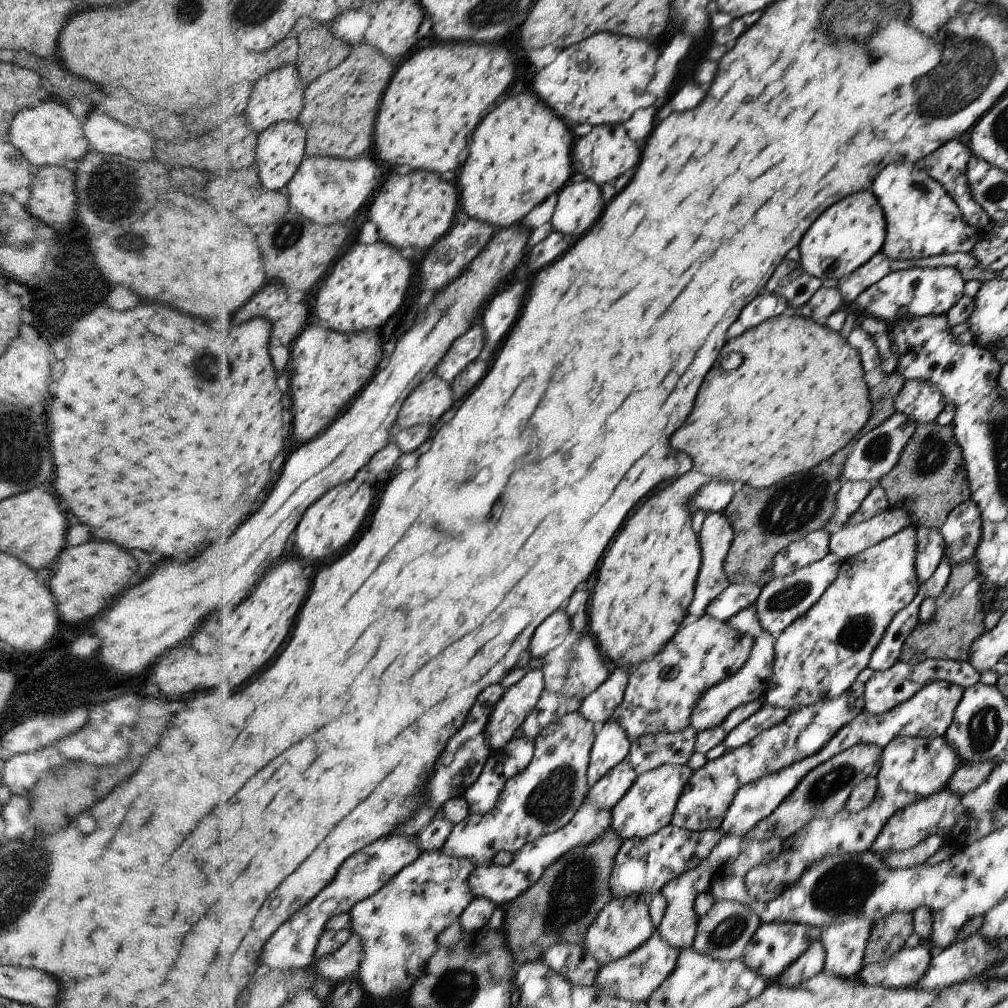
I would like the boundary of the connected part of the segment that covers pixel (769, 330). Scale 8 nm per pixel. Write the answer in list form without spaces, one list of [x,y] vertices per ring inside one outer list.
[[[788,313],[788,316],[770,318],[770,320],[762,322],[760,326],[756,326],[752,330],[746,330],[740,338],[734,338],[734,340],[726,342],[726,350],[722,350],[722,358],[726,354],[732,354],[732,352],[742,354],[742,358],[746,354],[746,358],[742,360],[742,366],[738,366],[736,370],[724,370],[720,366],[720,358],[718,358],[718,366],[714,366],[714,370],[710,370],[710,378],[706,378],[706,386],[702,386],[702,394],[698,394],[698,406],[694,406],[694,414],[690,414],[690,422],[686,422],[686,426],[682,426],[682,430],[678,430],[678,434],[674,434],[674,448],[686,452],[690,455],[690,458],[693,458],[693,467],[696,472],[703,472],[719,481],[733,483],[742,480],[744,485],[765,489],[776,484],[778,480],[781,481],[783,478],[789,477],[790,474],[810,470],[816,464],[820,464],[822,460],[836,454],[838,450],[843,449],[856,438],[858,432],[864,428],[870,416],[872,416],[870,398],[868,398],[870,392],[868,392],[868,386],[864,381],[865,372],[862,370],[864,367],[860,364],[860,354],[854,348],[850,348],[850,344],[840,334],[828,330],[826,326],[816,324],[811,317],[802,316],[800,318],[800,316],[790,316],[790,313]]]

